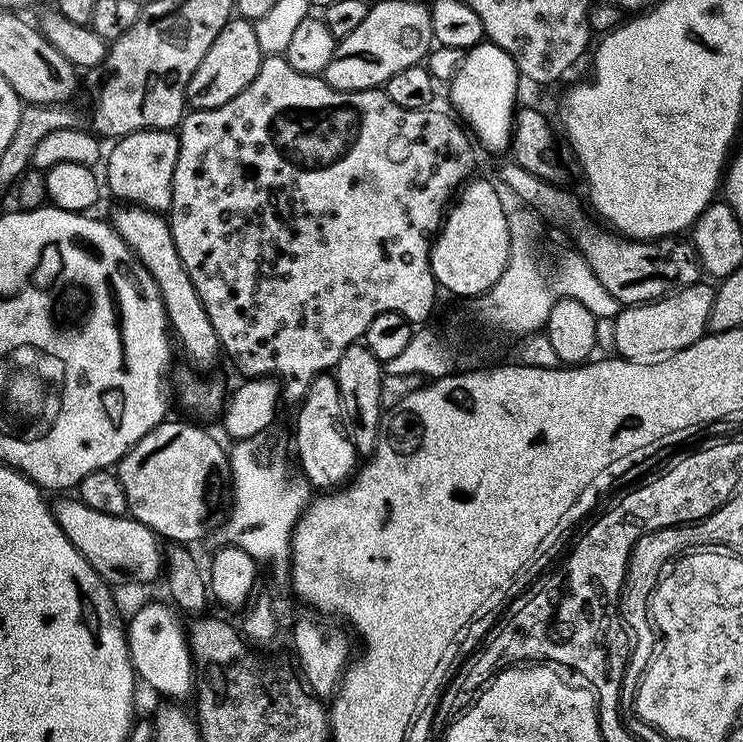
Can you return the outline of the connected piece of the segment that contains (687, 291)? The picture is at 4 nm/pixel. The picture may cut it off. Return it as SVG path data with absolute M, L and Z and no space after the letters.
M697 282L679 291L674 291L644 304L625 307L614 317L612 340L621 357L637 362L649 358L660 358L665 354L680 352L689 348L705 335L710 318L710 306L714 302L714 288L711 283Z

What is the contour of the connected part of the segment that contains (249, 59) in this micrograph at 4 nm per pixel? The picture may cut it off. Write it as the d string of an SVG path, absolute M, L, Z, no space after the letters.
M233 18L219 32L218 37L206 50L206 58L198 62L198 70L194 70L194 78L188 83L187 103L193 109L217 108L230 102L250 84L261 68L264 53L258 44L253 21Z

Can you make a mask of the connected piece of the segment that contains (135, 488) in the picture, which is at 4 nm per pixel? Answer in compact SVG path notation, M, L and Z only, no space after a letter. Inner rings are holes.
M171 420L148 431L119 461L116 473L126 491L127 513L132 519L142 522L165 541L195 544L223 521L231 459L204 429ZM213 476L214 487L209 490Z

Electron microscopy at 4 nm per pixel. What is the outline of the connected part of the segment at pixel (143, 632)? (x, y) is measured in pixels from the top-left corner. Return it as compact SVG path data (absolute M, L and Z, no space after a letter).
M155 601L155 602L149 602L148 604L144 605L140 610L136 611L134 615L131 615L129 617L126 631L128 633L128 652L131 654L131 660L132 660L132 666L137 672L137 677L144 683L144 681L152 688L154 688L156 691L160 692L162 695L161 697L175 700L175 701L183 701L182 698L188 697L188 699L191 697L191 694L193 693L193 690L195 689L195 668L192 664L192 654L189 650L188 646L188 639L187 639L187 633L185 625L181 624L179 618L179 613L169 604L163 601Z

